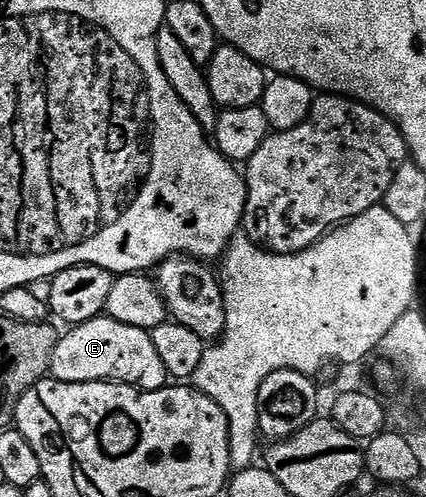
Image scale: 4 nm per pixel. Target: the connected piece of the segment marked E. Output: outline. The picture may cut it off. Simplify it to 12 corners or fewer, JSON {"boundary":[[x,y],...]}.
{"boundary":[[107,314],[69,327],[51,379],[153,392],[169,383],[151,331]]}

